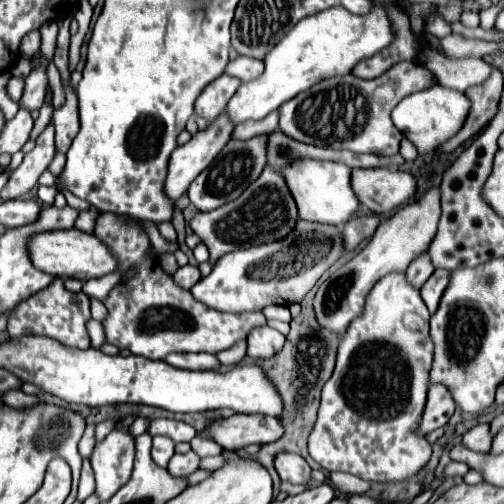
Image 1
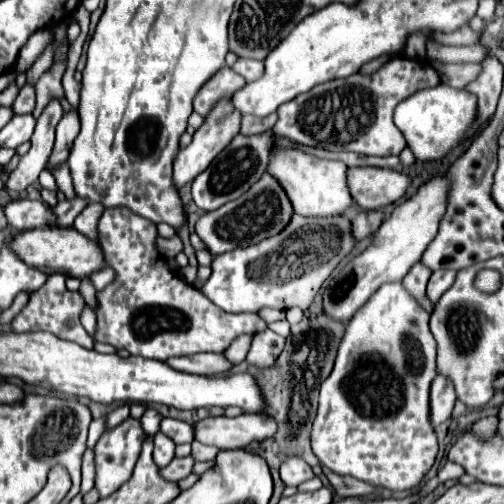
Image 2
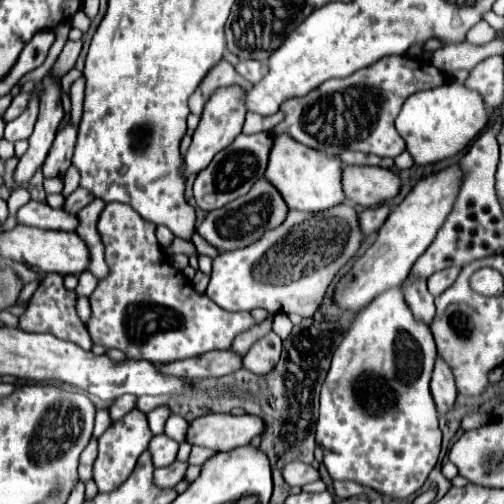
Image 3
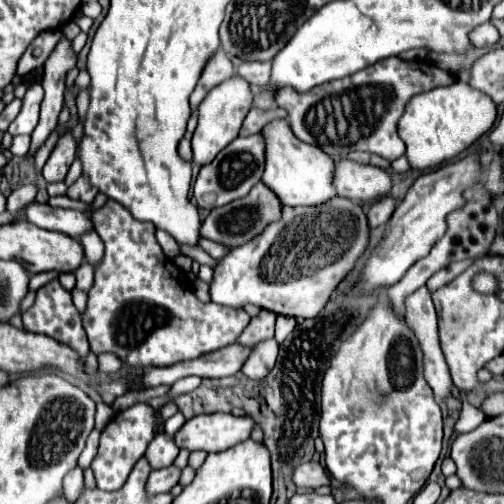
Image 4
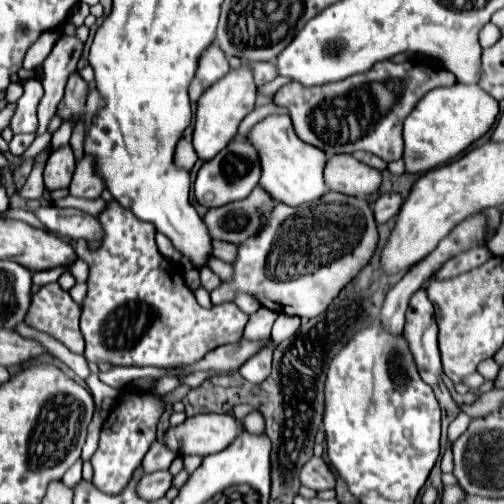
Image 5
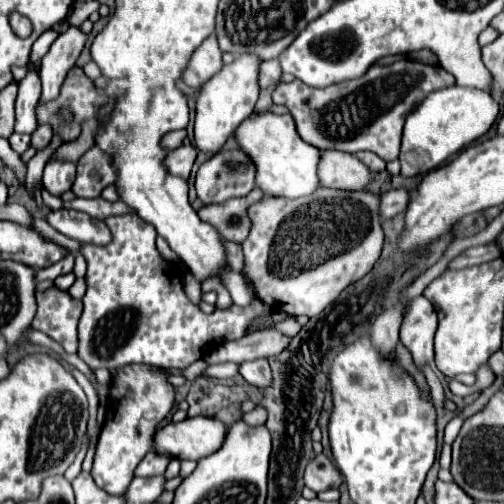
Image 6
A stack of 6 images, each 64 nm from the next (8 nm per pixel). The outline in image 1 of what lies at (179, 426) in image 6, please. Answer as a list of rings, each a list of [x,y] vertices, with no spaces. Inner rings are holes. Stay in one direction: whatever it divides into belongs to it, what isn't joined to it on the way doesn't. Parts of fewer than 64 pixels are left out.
[[[234,414],[230,418],[216,418],[204,428],[204,436],[218,442],[224,450],[240,450],[250,444],[268,444],[278,440],[284,434],[280,418],[274,416],[260,416],[260,414]]]

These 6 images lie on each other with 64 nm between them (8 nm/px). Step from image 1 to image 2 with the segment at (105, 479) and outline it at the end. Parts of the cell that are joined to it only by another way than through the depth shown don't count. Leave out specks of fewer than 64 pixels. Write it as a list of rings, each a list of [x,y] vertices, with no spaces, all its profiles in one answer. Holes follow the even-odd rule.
[[[126,418],[122,424],[118,424],[112,430],[106,430],[100,436],[100,440],[94,446],[94,452],[96,452],[96,488],[102,498],[116,492],[132,476],[134,464],[138,460],[138,454],[142,450],[146,436],[148,434],[142,430],[140,420],[136,418]]]

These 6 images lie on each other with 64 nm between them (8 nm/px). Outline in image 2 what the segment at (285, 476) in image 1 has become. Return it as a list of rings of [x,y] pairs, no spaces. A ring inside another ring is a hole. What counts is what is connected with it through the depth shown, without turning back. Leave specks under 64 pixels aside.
[[[292,456],[292,458],[282,462],[280,476],[282,476],[286,486],[300,486],[302,482],[314,478],[314,472],[312,472],[312,468],[302,458]]]

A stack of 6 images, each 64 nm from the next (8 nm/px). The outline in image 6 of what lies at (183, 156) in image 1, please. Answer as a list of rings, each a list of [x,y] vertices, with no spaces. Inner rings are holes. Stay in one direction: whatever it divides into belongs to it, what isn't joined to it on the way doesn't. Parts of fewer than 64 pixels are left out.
[[[238,56],[232,64],[224,64],[222,70],[200,88],[200,96],[196,102],[196,128],[194,140],[200,152],[216,154],[224,142],[234,134],[238,124],[254,112],[254,104],[258,100],[258,64],[256,56]]]

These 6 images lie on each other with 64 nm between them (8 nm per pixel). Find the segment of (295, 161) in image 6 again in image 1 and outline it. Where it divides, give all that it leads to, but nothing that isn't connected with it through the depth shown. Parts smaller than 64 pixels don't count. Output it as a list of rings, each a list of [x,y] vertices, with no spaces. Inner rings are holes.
[[[296,160],[292,168],[284,168],[280,172],[296,200],[298,216],[310,222],[324,222],[324,224],[344,224],[356,210],[360,202],[350,186],[350,168],[340,162],[316,162],[316,160]]]

